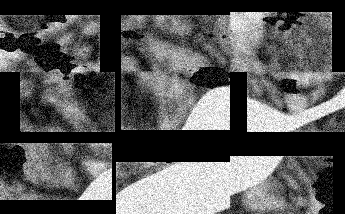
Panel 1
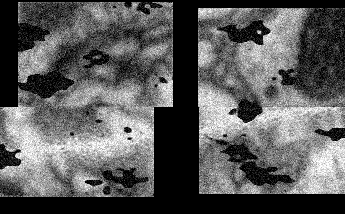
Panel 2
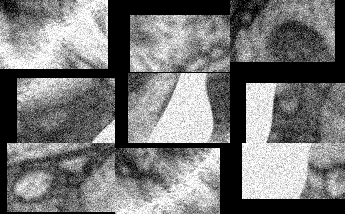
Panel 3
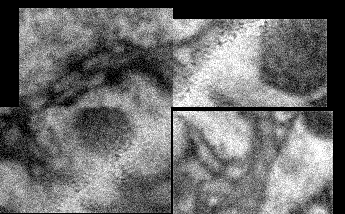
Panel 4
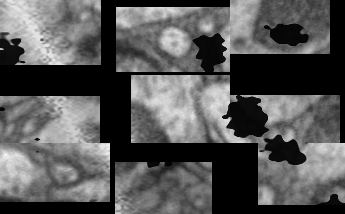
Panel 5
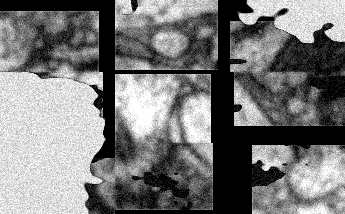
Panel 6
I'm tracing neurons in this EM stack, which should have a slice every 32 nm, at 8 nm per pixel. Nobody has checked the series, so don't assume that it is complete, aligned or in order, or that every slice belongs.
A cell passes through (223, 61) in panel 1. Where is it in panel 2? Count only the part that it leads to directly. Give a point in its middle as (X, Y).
(230, 81)

